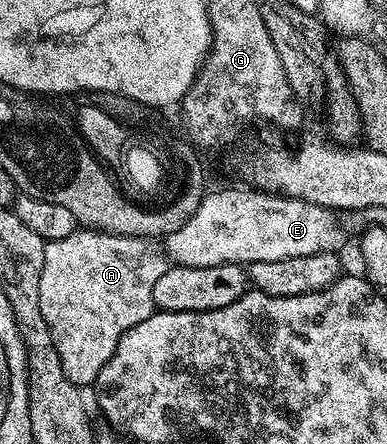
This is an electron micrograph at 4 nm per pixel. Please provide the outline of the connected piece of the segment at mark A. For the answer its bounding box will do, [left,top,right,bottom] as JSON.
[39,229,171,389]

